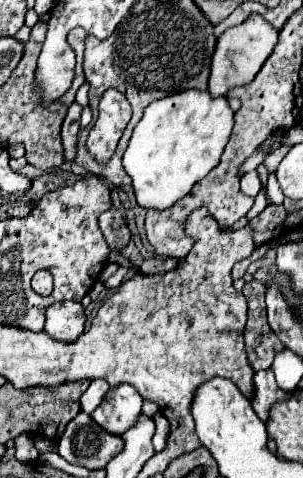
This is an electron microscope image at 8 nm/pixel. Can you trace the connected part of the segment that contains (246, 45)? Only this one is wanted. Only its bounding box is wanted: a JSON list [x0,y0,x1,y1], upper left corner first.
[208,16,278,98]

